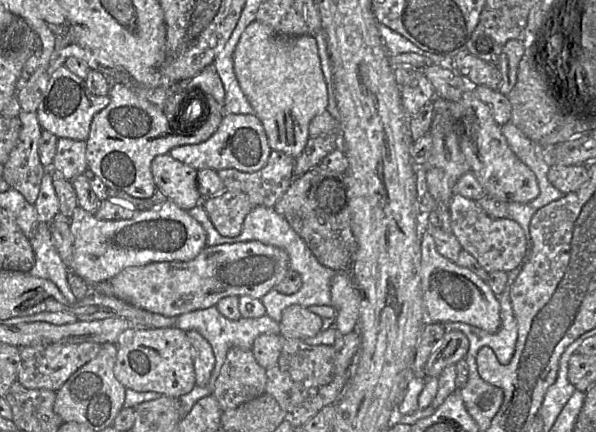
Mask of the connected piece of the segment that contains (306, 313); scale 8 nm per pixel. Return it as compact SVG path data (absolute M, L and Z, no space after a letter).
M291 305L283 312L279 321L279 335L283 338L305 340L314 337L326 327L333 326L335 317L329 322L307 308Z

